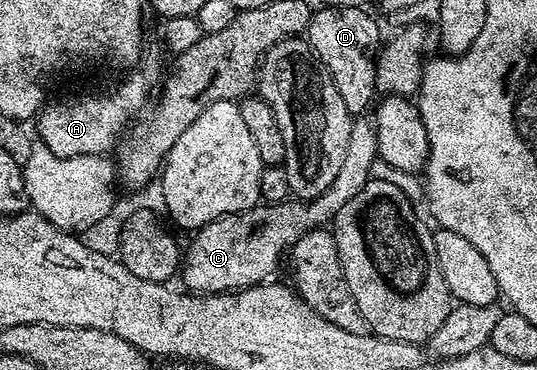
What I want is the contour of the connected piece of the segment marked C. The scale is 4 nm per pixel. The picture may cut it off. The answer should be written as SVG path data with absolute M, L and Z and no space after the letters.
M358 117L350 124L348 153L344 153L344 165L336 173L336 181L320 193L320 197L294 203L274 203L271 207L259 205L245 212L246 227L241 218L223 217L211 223L201 224L198 236L190 243L190 252L184 255L186 283L194 293L234 293L244 287L257 287L269 280L278 267L282 254L289 252L294 242L309 231L317 231L333 224L336 213L344 204L352 201L360 189L371 179L374 161L378 159L378 146L373 122Z

